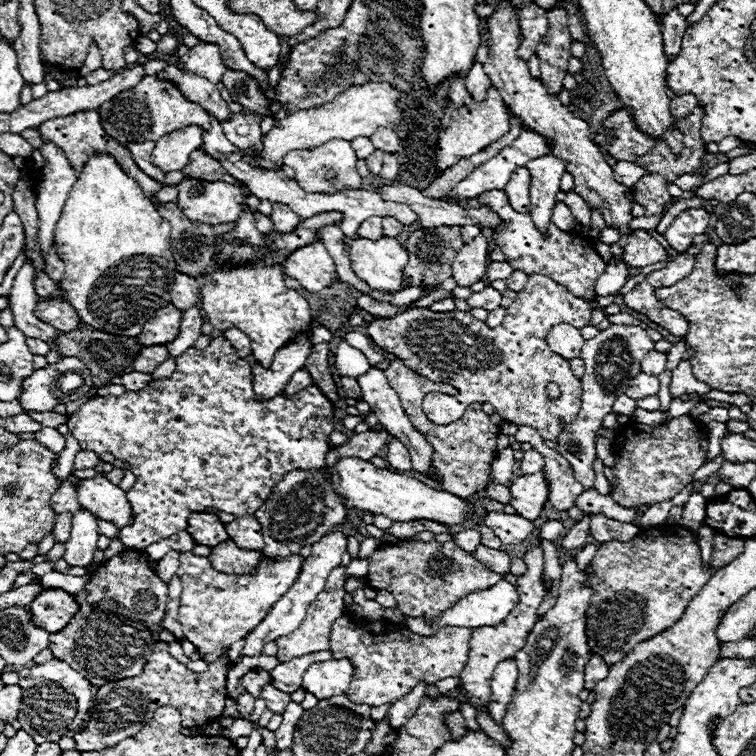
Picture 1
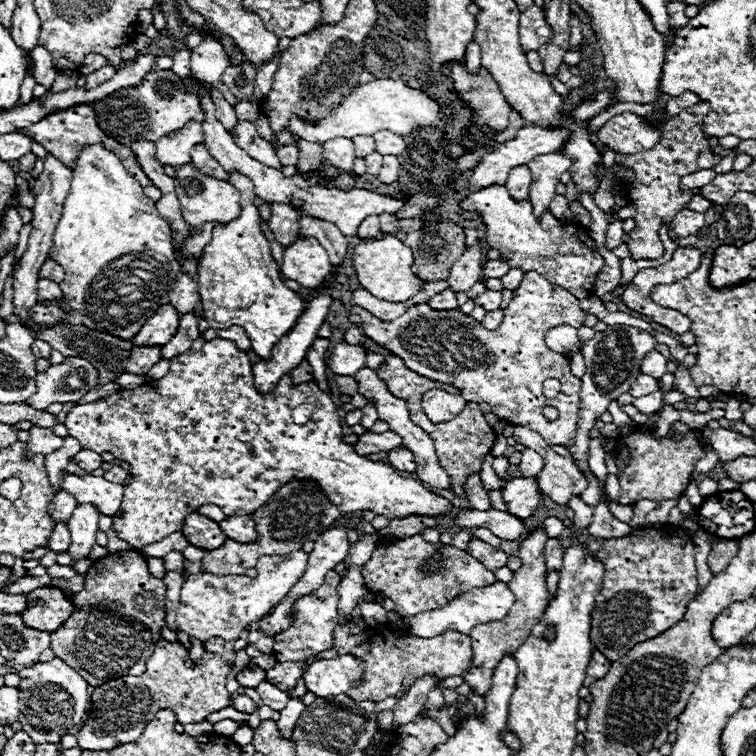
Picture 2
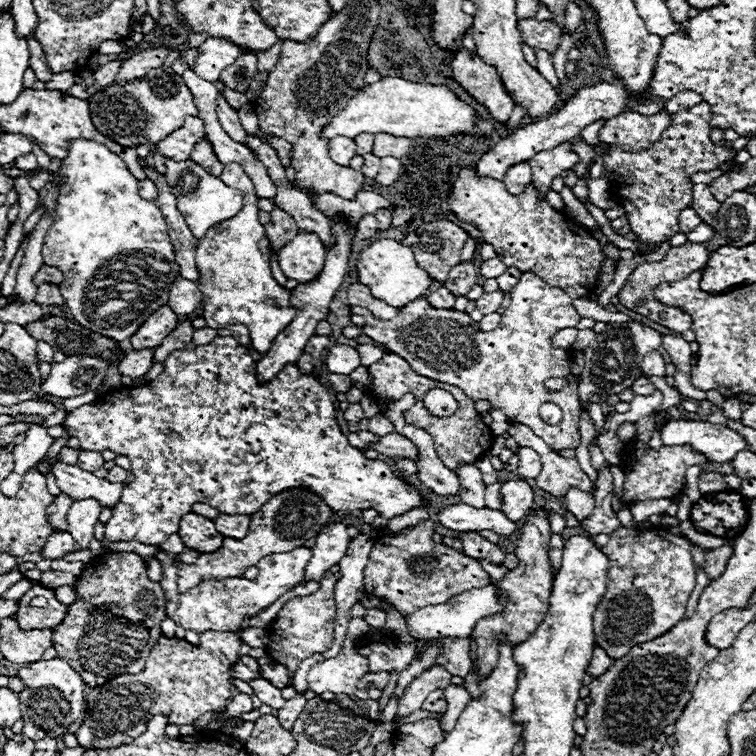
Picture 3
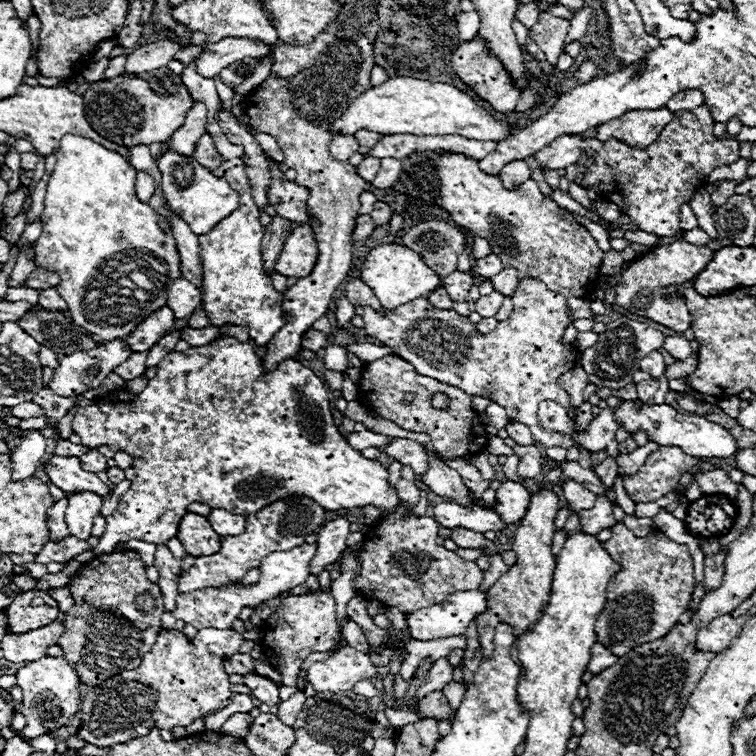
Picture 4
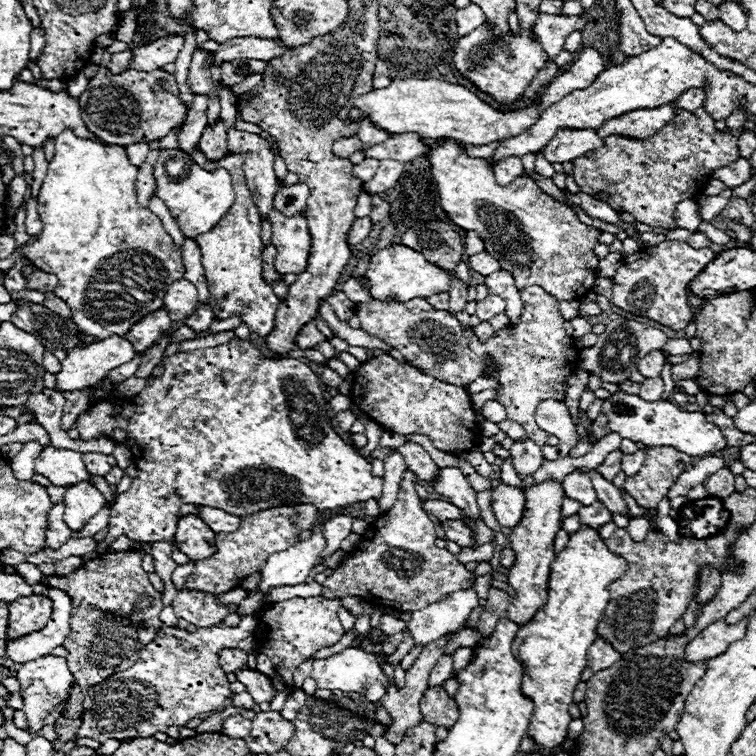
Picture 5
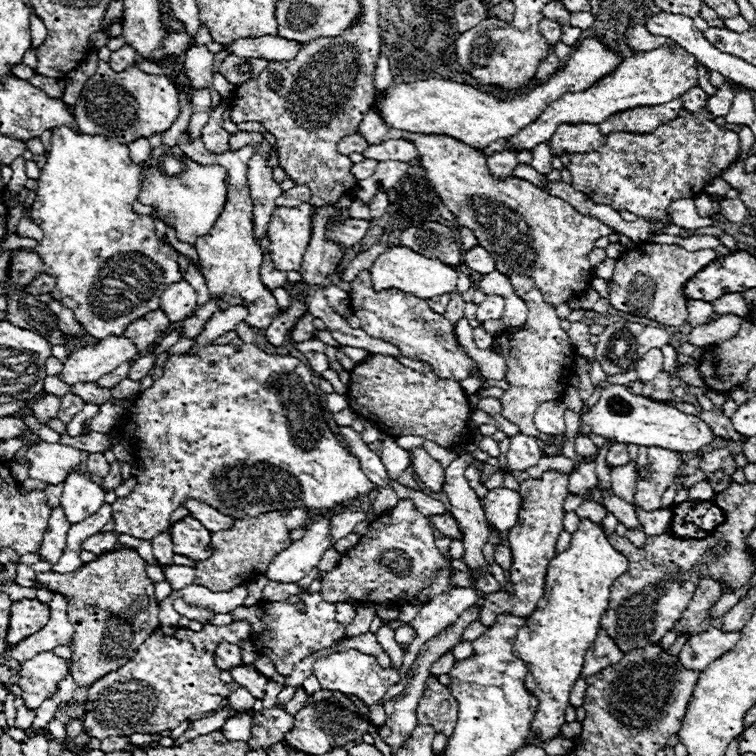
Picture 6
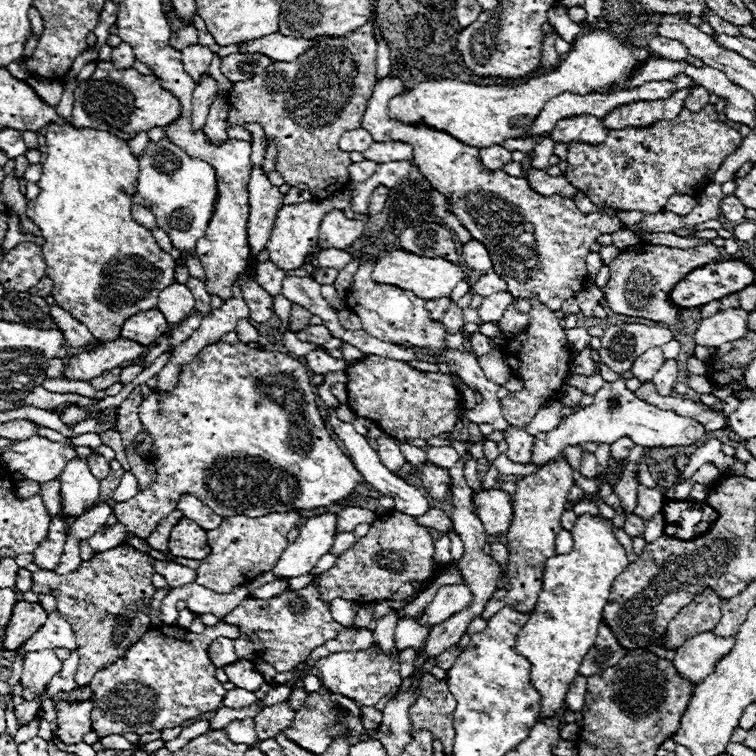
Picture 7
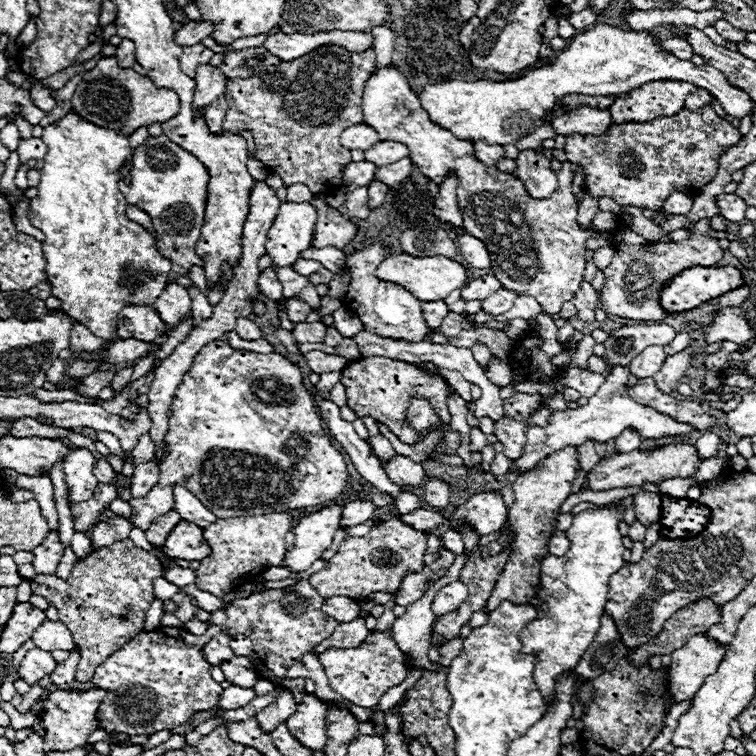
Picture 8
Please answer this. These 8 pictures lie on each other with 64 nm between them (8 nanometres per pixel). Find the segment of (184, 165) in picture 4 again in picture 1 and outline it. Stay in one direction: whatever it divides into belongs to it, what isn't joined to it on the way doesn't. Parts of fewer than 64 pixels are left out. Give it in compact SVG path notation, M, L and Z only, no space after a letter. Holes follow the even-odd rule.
M184 178L178 192L178 206L190 220L206 224L236 222L244 210L244 192L228 182Z

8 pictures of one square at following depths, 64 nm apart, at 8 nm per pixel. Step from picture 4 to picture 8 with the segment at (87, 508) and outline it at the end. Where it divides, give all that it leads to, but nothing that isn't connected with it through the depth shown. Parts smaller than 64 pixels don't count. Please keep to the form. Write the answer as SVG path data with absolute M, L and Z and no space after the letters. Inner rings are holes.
M84 448L84 450L72 450L68 454L68 460L64 460L62 470L64 470L64 482L68 488L70 502L86 502L96 486L98 480L92 474L96 458Z

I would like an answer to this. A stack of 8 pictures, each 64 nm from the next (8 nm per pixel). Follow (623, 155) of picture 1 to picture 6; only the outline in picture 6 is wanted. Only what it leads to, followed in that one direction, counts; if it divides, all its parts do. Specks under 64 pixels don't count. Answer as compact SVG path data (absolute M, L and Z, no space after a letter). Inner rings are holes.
M676 98L668 104L632 108L628 112L618 112L600 124L600 132L604 136L612 132L632 132L632 134L650 134L658 126L674 120L682 110L682 98Z

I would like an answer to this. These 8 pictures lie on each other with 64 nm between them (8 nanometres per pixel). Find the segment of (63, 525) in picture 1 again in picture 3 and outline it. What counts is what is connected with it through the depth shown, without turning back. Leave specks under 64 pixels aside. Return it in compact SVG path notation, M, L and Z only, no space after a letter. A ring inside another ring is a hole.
M62 530L52 532L52 536L48 536L48 544L44 544L42 548L42 556L52 558L52 560L62 558L68 552L74 552L74 538Z

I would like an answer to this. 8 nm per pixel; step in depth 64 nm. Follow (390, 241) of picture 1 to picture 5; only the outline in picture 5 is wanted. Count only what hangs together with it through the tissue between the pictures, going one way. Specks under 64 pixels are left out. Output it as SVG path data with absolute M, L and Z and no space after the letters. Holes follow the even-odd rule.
M392 244L390 248L378 250L368 264L368 270L364 272L364 278L368 280L370 292L376 300L398 300L406 302L412 298L428 298L438 292L446 292L450 284L450 274L436 268L434 264L426 262L426 258L420 252L414 252L408 246Z

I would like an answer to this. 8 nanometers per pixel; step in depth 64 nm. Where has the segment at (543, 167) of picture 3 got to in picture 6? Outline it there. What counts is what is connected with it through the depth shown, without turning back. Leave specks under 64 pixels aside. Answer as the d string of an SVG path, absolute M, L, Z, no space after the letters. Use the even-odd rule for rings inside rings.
M564 124L556 128L556 136L552 136L552 156L562 154L578 154L592 152L604 144L606 136L600 134L596 124Z

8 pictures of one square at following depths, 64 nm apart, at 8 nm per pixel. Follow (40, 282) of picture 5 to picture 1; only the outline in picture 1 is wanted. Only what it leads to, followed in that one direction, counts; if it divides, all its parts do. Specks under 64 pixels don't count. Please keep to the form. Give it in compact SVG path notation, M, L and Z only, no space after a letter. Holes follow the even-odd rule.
M52 246L52 248L48 250L48 254L46 254L46 272L48 272L48 276L52 276L52 280L56 280L56 282L60 282L60 278L64 276L64 262L58 258L54 246Z

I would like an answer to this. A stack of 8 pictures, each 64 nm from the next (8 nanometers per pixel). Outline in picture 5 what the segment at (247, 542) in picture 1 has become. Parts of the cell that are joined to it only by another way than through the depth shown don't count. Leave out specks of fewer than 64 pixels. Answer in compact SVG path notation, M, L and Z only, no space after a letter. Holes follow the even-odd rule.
M202 506L200 514L198 514L216 534L218 532L236 532L240 528L240 518L238 516L232 516L220 508L208 508L208 506Z

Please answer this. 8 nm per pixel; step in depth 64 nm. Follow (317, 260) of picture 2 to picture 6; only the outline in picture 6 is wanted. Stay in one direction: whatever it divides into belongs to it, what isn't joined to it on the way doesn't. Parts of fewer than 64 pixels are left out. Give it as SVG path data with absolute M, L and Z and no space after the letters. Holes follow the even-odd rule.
M310 204L300 208L276 208L270 218L268 238L274 266L280 272L300 270L302 258L312 238L312 212Z

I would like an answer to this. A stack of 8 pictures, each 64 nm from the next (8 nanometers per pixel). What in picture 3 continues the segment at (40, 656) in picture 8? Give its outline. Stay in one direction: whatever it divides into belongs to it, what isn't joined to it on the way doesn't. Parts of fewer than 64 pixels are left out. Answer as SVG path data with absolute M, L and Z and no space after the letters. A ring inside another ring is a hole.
M40 660L38 664L28 664L18 670L18 678L24 684L20 696L20 712L24 720L24 736L32 736L32 740L42 738L58 738L62 736L70 724L80 720L86 712L84 698L84 680L76 670L68 666L66 660Z

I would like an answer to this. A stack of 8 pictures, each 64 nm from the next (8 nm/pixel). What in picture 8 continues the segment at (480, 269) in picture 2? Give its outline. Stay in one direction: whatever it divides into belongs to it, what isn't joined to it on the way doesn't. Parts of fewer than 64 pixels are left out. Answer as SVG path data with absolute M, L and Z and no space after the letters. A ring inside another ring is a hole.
M448 312L446 314L446 318L442 320L442 324L440 324L440 332L444 334L444 336L450 336L450 338L454 338L454 336L458 336L458 332L462 330L462 314L456 314L456 312Z

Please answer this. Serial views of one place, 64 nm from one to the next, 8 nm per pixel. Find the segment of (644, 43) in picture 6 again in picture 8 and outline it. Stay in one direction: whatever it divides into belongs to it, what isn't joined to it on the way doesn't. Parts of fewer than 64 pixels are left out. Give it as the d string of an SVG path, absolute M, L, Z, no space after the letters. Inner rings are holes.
M666 38L666 40L660 42L660 48L670 52L670 54L674 54L680 60L690 60L694 56L692 46L686 40L682 40L682 38Z

